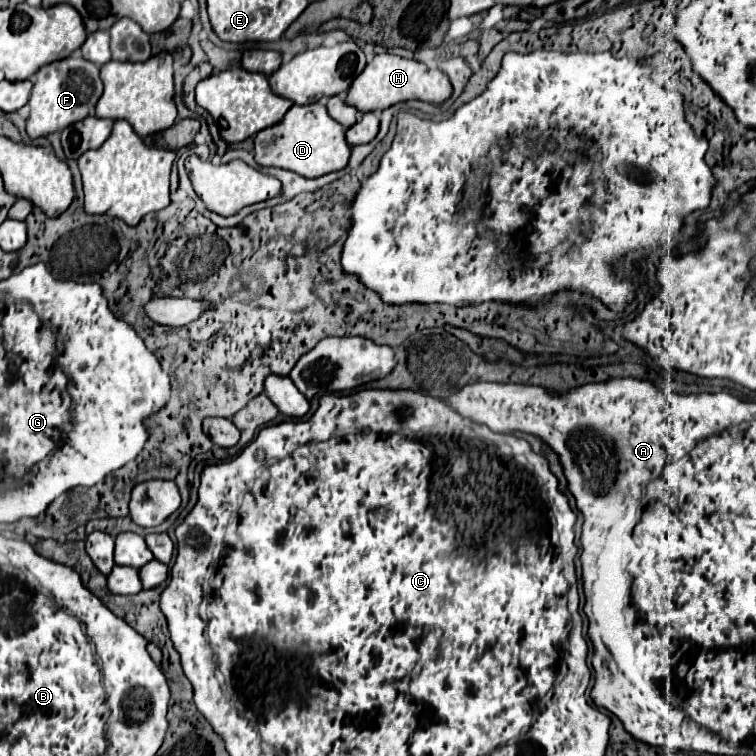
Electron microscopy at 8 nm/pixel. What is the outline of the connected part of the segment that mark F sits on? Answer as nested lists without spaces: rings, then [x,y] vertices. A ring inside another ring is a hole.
[[[70,56],[58,62],[52,62],[48,66],[42,66],[36,74],[36,84],[30,94],[30,116],[26,124],[26,132],[30,138],[48,136],[52,132],[64,130],[66,126],[86,118],[94,112],[96,102],[102,96],[102,78],[96,64]]]

